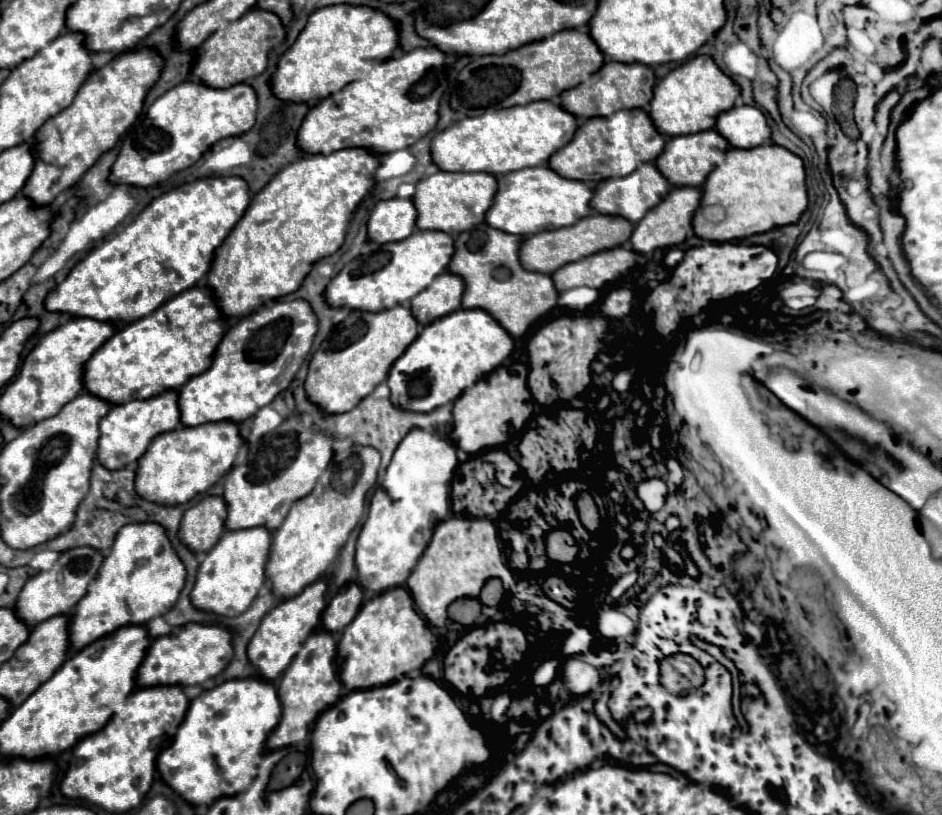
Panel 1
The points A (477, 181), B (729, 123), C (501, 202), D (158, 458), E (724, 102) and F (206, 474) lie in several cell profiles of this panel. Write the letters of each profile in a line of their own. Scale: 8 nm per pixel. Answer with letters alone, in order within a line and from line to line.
A
B
C
D F
E

